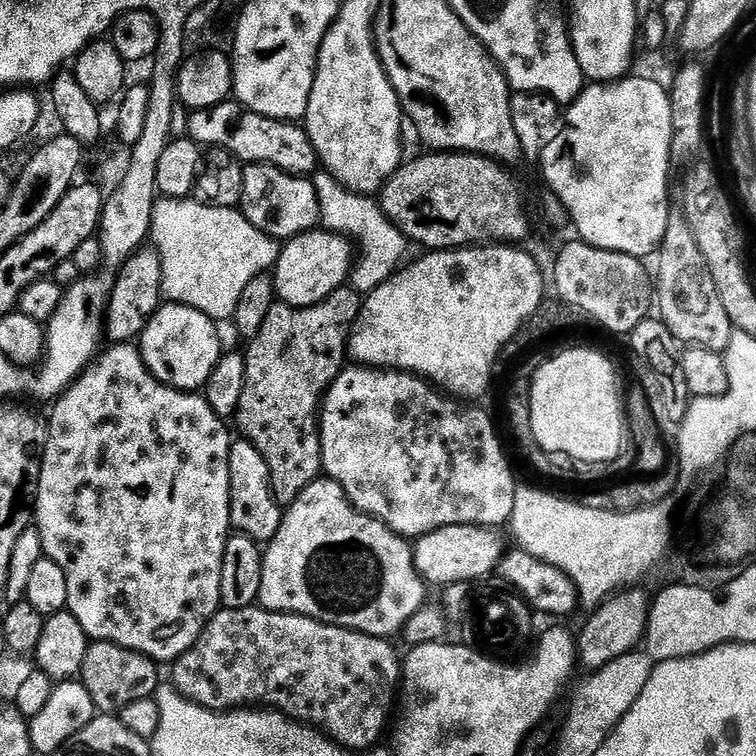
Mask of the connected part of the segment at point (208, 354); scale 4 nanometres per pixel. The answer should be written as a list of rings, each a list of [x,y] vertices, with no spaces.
[[[196,308],[176,310],[173,316],[167,316],[164,312],[156,312],[138,337],[140,355],[143,356],[149,370],[163,384],[169,384],[171,388],[178,388],[181,392],[203,389],[222,355],[220,336],[216,333],[217,321]]]

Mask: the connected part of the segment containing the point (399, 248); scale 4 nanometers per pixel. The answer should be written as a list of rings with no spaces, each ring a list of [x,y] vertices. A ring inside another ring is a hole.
[[[326,170],[317,171],[311,177],[311,181],[319,198],[321,227],[325,231],[353,240],[357,244],[359,253],[361,250],[363,254],[355,259],[350,274],[351,285],[362,294],[374,292],[404,262],[402,260],[409,244],[407,237],[389,222],[388,216],[385,215],[377,199],[363,193],[349,191],[347,187],[334,180]]]

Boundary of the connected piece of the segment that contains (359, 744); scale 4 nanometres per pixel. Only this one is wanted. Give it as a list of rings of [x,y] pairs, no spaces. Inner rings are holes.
[[[253,606],[251,608],[226,608],[221,607],[219,612],[215,612],[212,621],[204,627],[204,633],[171,665],[173,676],[170,680],[171,687],[175,688],[181,696],[187,700],[192,700],[196,704],[201,704],[203,708],[213,710],[236,710],[241,706],[267,706],[272,710],[279,710],[285,716],[313,729],[325,732],[328,736],[333,736],[340,744],[345,744],[348,748],[368,748],[371,744],[376,744],[380,740],[380,735],[384,732],[384,727],[389,727],[390,717],[394,712],[394,705],[398,700],[398,689],[402,684],[402,660],[391,648],[389,641],[383,636],[371,636],[355,632],[349,628],[339,628],[333,624],[323,624],[321,620],[315,620],[309,616],[298,616],[294,612],[272,612],[268,608]]]

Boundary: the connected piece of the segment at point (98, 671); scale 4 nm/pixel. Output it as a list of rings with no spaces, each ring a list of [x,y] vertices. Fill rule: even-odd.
[[[105,640],[89,643],[86,658],[80,667],[79,679],[86,686],[93,704],[104,714],[118,714],[130,702],[142,702],[155,697],[156,689],[161,687],[157,661],[143,656],[129,648],[111,644]]]

